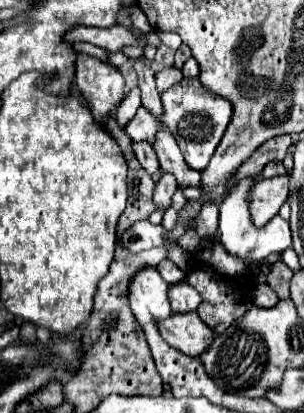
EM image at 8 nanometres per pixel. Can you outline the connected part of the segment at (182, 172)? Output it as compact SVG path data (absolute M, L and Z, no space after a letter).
M161 124L157 134L155 134L155 140L153 140L153 148L157 152L157 158L159 158L159 166L163 172L171 172L175 178L177 178L177 184L179 188L185 188L185 186L199 186L201 182L201 172L197 170L189 170L171 130Z

